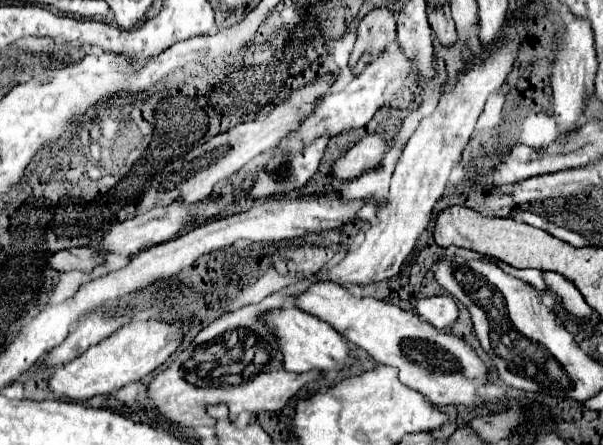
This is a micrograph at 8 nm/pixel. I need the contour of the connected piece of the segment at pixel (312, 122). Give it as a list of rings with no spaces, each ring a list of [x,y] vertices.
[[[399,45],[385,49],[385,51],[383,51],[377,59],[373,59],[373,61],[365,67],[365,71],[363,71],[359,77],[355,77],[343,91],[327,95],[327,97],[317,105],[317,109],[301,123],[301,127],[299,127],[295,133],[291,133],[291,135],[279,145],[279,151],[281,151],[281,153],[295,153],[295,151],[299,151],[305,143],[313,141],[317,135],[329,135],[329,137],[333,137],[333,135],[337,135],[337,133],[343,131],[343,129],[351,129],[351,127],[355,129],[355,127],[367,125],[367,123],[371,121],[371,117],[375,115],[375,111],[385,105],[385,97],[383,97],[385,87],[387,87],[391,81],[395,81],[395,79],[403,77],[405,73],[409,73],[411,69],[413,69],[413,59],[409,59],[409,55],[405,55]]]

